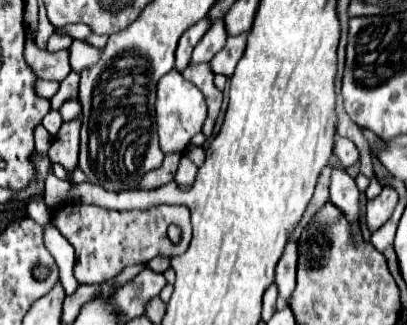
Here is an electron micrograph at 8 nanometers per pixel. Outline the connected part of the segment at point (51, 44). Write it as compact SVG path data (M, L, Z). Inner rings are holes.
M54 35L48 39L48 45L46 45L46 51L54 53L54 51L62 51L62 49L68 49L72 45L72 39L70 37L64 37L64 35Z

